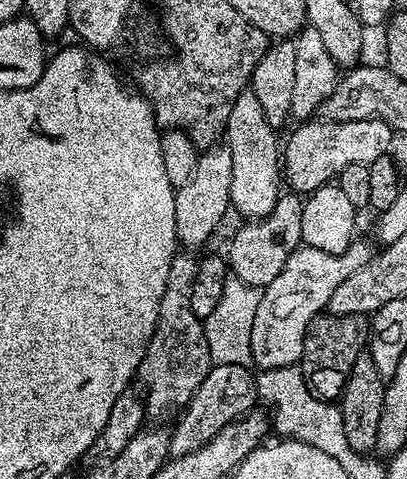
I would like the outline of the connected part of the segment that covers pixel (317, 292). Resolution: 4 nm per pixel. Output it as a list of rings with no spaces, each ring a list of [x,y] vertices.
[[[361,240],[351,242],[342,254],[320,252],[320,248],[305,244],[291,252],[280,274],[262,290],[260,308],[256,308],[256,320],[252,320],[250,356],[253,365],[267,371],[301,363],[308,324],[329,307],[332,292],[336,292],[352,272],[364,268],[371,256],[369,244]]]

